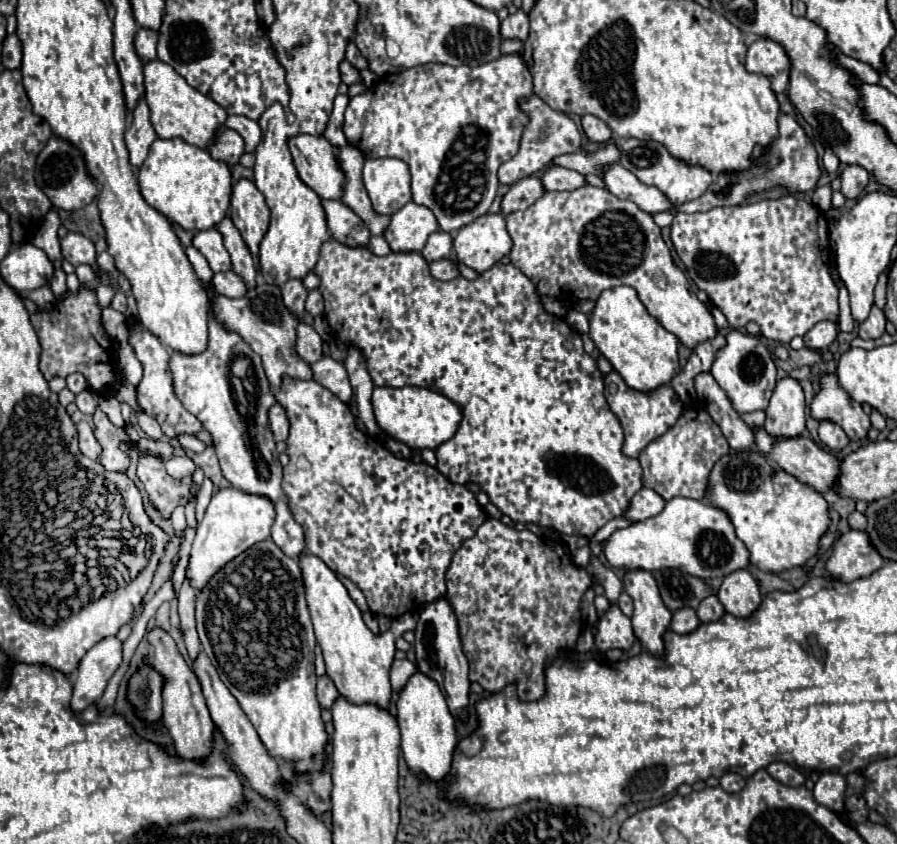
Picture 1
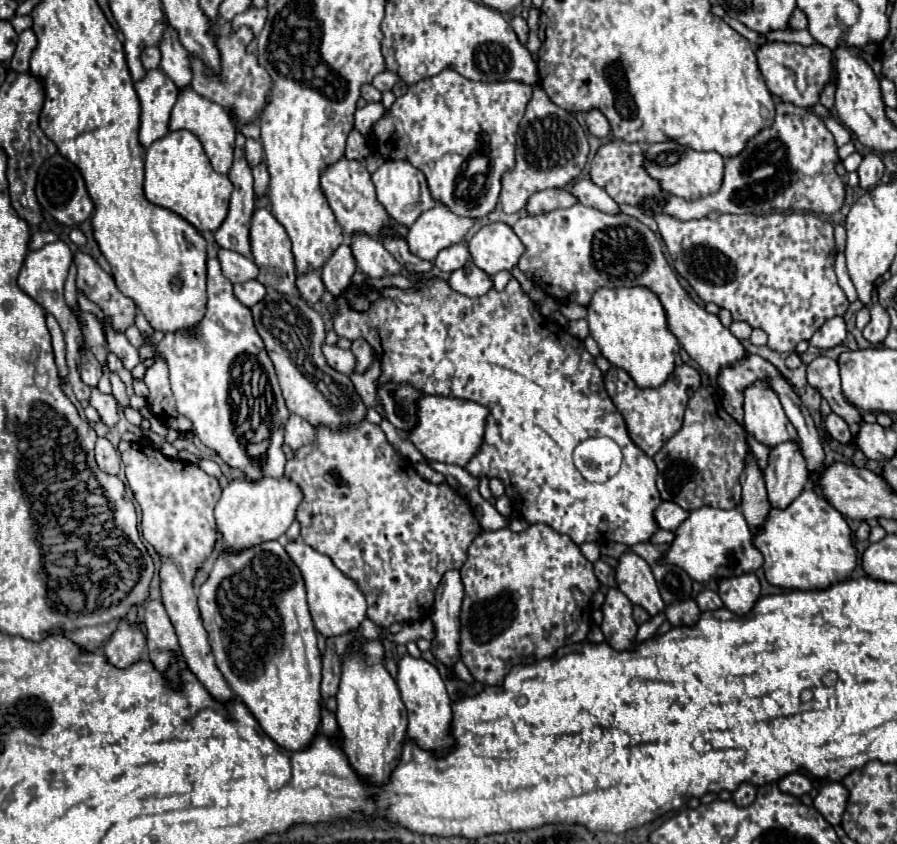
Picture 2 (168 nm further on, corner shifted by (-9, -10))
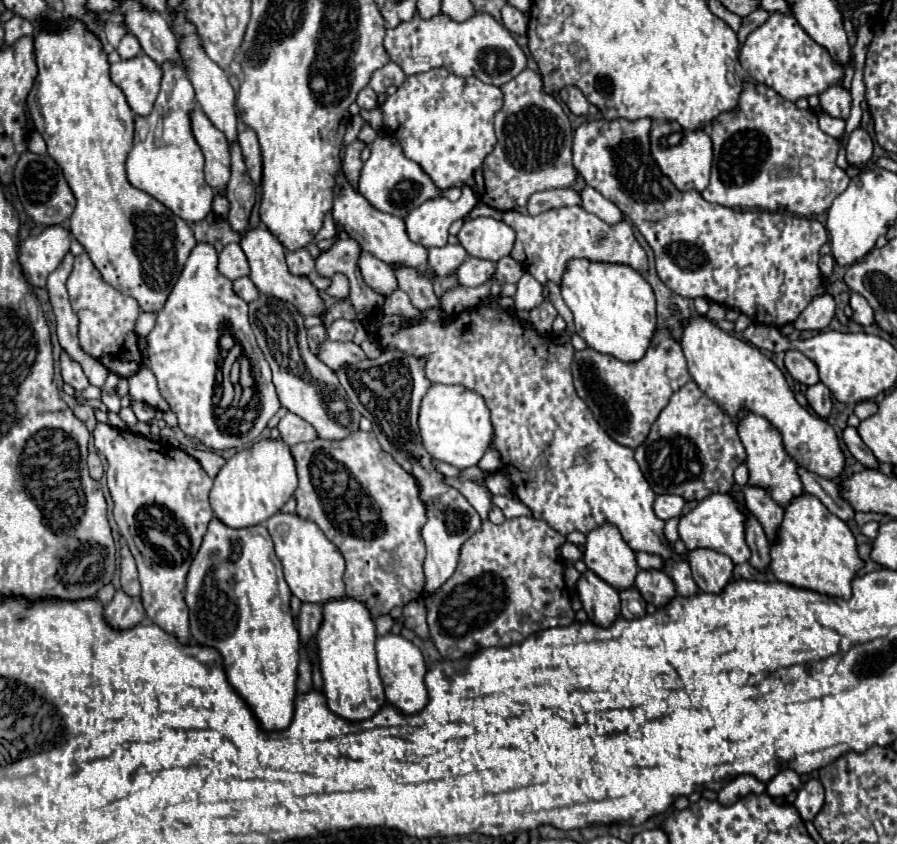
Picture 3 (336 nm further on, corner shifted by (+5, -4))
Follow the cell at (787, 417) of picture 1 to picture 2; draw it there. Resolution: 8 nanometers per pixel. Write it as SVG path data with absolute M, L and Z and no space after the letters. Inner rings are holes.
M786 442L784 446L770 450L764 480L772 508L788 508L808 484L808 468L802 456L802 446L792 446L792 442Z

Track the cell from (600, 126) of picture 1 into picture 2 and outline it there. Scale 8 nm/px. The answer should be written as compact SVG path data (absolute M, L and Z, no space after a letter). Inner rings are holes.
M596 108L586 112L586 126L588 126L588 130L590 130L594 136L598 136L598 138L608 136L608 132L610 132L610 124L608 124L606 116L604 116L600 110L596 110Z

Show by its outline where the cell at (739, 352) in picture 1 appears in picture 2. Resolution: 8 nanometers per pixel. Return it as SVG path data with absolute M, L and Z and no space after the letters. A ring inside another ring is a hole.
M766 380L764 382L754 382L752 386L748 386L744 390L744 428L752 438L766 444L768 448L774 448L782 442L800 442L798 432L794 430L794 426L786 418L778 396L770 390Z

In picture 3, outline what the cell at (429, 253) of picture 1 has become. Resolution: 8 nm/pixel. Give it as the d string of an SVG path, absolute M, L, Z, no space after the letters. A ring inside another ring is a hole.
M446 244L442 248L430 248L428 250L428 266L438 276L454 274L456 268L466 260L468 252L460 244Z

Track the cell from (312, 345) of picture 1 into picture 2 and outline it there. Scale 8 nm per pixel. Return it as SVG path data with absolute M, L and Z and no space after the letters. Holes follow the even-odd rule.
M324 344L324 356L328 360L328 364L342 372L342 374L352 374L356 370L356 356L352 354L352 350L342 350L338 346L328 346Z

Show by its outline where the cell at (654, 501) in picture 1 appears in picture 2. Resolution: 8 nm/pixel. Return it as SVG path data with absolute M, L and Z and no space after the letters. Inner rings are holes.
M662 502L656 508L656 522L664 530L676 530L688 518L688 514L690 512L688 510L682 510L676 502Z

